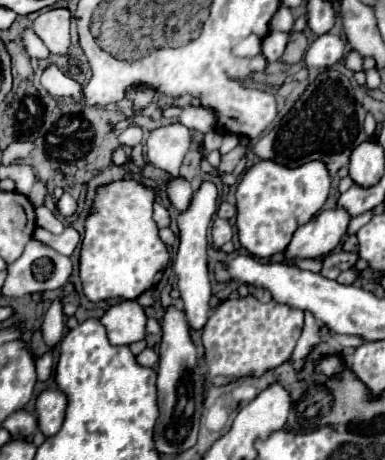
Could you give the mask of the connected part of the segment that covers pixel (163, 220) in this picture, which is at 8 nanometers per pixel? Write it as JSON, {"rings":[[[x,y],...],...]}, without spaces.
{"rings":[[[154,204],[154,222],[158,224],[158,228],[166,228],[170,224],[170,216],[168,216],[168,210],[162,206],[162,204]]]}

